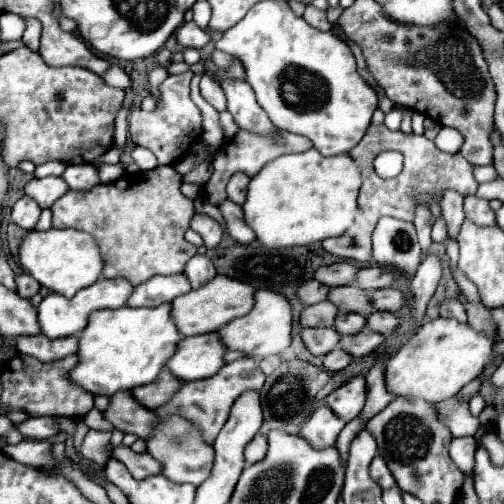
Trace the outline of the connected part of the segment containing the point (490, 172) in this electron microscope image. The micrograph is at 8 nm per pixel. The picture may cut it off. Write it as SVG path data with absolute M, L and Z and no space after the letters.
M489 165L489 167L475 167L475 179L477 179L477 183L493 181L493 177L497 177L497 171L495 171L493 165Z

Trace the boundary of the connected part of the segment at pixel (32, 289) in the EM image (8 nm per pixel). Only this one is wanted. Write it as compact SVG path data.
M21 273L21 275L17 275L15 277L15 283L17 283L17 293L21 295L21 297L27 297L27 299L31 299L37 291L39 291L39 283L31 277L31 275L27 275L27 273Z

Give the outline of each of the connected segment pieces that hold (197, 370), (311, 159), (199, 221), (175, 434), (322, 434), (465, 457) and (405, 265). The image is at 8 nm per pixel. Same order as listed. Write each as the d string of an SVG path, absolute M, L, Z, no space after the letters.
M217 333L185 337L185 339L179 341L175 355L167 361L167 369L171 371L171 375L175 375L183 383L185 381L197 381L197 379L203 379L203 377L211 377L223 365L223 353L225 353L225 347L219 343Z
M315 149L289 153L251 179L243 211L257 241L267 249L313 245L347 231L357 211L359 187L359 167L349 155L323 157Z
M195 215L191 221L191 229L197 231L203 239L205 239L205 247L213 249L219 245L223 231L219 227L219 223L215 219L211 219L209 215Z
M159 419L159 431L155 431L155 439L147 441L147 451L163 463L163 475L175 483L193 483L201 485L213 463L213 447L203 445L199 439L199 431L187 427L183 419Z
M319 407L309 421L303 425L301 435L313 445L313 447L329 447L335 445L337 435L345 427L345 421L337 417L329 407Z
M459 437L451 440L451 459L455 465L469 477L473 477L473 453L477 449L477 441L474 437Z
M393 217L379 219L373 235L373 259L379 265L399 269L407 279L411 279L421 263L415 225Z

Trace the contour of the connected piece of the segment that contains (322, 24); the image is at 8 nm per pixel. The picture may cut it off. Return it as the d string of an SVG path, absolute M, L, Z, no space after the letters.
M311 5L305 9L303 19L305 19L309 25L313 25L313 27L317 27L317 29L321 29L321 31L327 31L327 29L331 29L331 27L333 27L333 25L327 21L325 11L315 9L315 7L311 7Z

